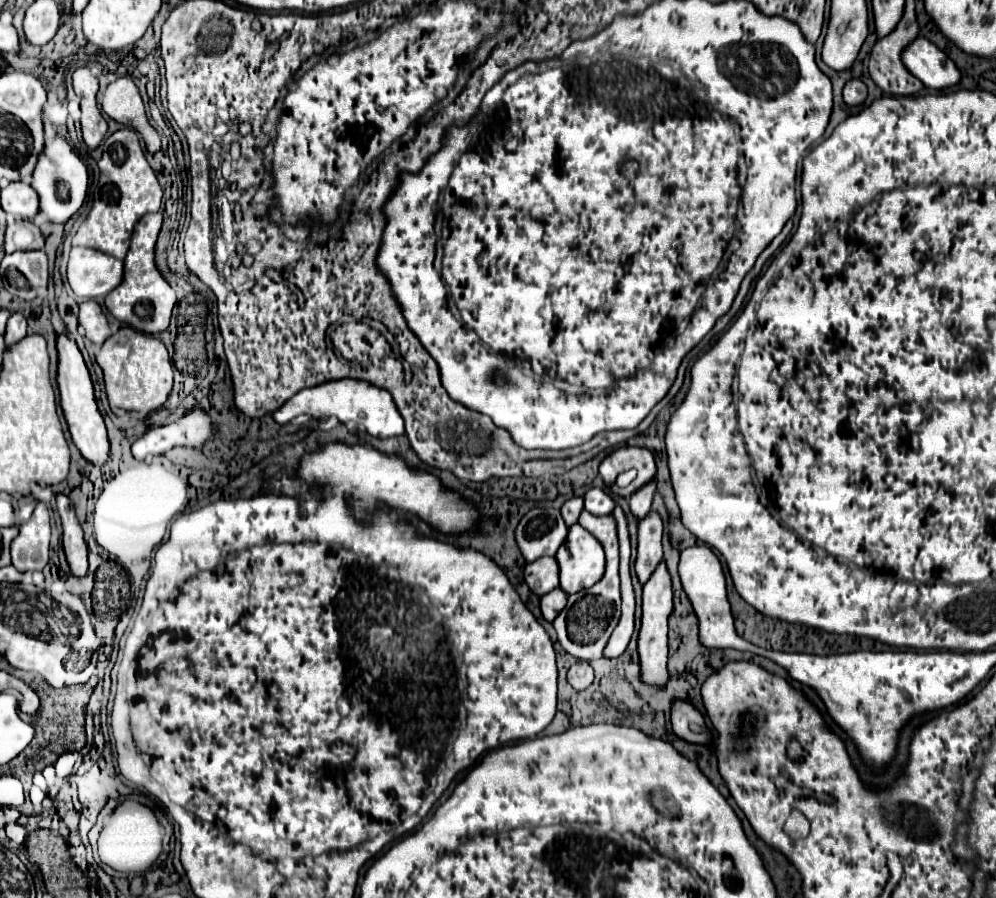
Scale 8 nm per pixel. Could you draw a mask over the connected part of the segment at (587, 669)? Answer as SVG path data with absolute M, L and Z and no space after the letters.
M575 662L569 672L567 680L575 690L585 690L593 682L593 668L589 662Z

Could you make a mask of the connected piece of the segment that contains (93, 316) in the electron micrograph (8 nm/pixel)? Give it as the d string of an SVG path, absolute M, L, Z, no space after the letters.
M95 300L79 304L79 326L85 330L85 336L97 346L101 346L111 336L109 322Z

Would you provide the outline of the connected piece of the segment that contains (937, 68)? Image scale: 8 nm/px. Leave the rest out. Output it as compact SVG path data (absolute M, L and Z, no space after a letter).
M917 36L909 46L905 46L901 60L905 68L911 70L911 74L915 74L915 78L919 78L927 88L943 90L955 86L961 78L957 66L923 36Z

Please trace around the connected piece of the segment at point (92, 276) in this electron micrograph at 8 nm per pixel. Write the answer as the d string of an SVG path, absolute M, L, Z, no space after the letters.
M73 246L67 264L67 280L79 298L101 298L123 280L123 262L101 250Z

